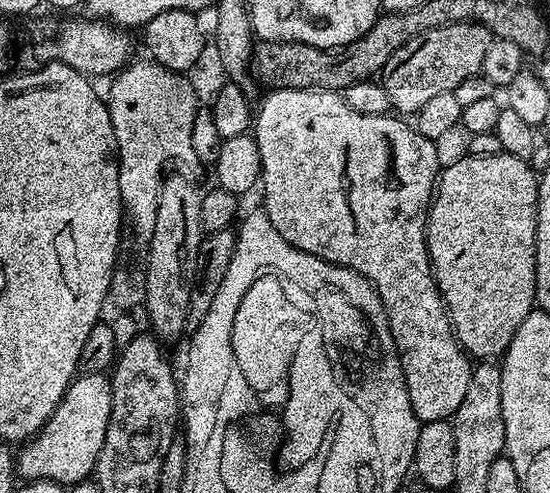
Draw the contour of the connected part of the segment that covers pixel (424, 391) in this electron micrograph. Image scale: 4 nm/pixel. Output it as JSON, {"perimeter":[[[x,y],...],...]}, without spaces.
{"perimeter":[[[270,90],[267,98],[263,100],[262,107],[257,107],[252,118],[252,133],[256,144],[260,148],[260,164],[262,176],[260,179],[260,191],[262,190],[262,202],[268,220],[272,220],[272,228],[288,240],[296,248],[308,252],[312,256],[320,256],[337,266],[343,266],[349,270],[355,270],[362,274],[374,285],[374,291],[380,296],[380,300],[386,309],[388,324],[392,332],[392,340],[398,349],[398,355],[402,361],[402,371],[406,377],[408,396],[412,400],[412,412],[416,412],[419,423],[445,422],[453,419],[456,408],[464,400],[468,393],[468,380],[472,369],[472,359],[458,343],[458,337],[454,334],[454,325],[450,323],[450,315],[446,313],[446,307],[442,304],[442,294],[434,282],[434,272],[430,269],[430,253],[426,247],[426,212],[436,189],[436,183],[440,177],[440,165],[438,166],[438,150],[435,139],[426,138],[409,121],[398,116],[381,114],[380,116],[364,116],[364,112],[356,112],[348,108],[345,97],[337,90]]]}

